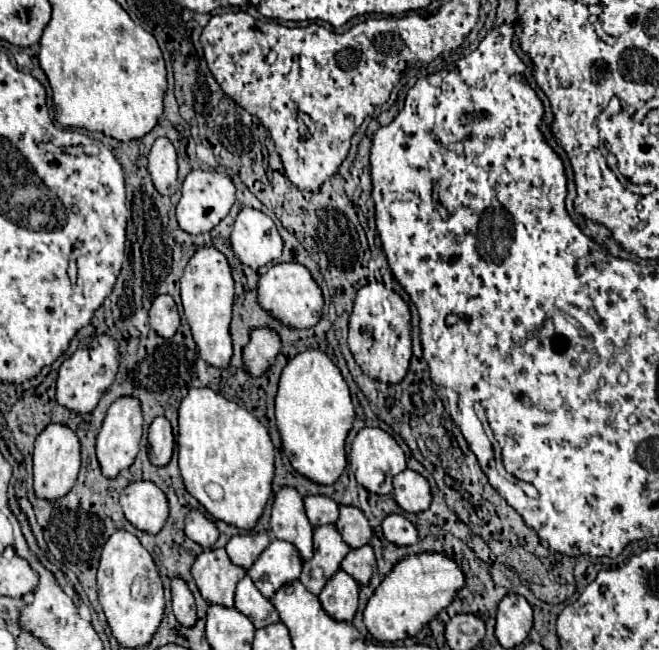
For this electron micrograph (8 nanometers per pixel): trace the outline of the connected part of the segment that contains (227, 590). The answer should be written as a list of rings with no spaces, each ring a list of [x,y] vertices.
[[[208,548],[196,558],[192,574],[210,604],[234,606],[234,590],[238,580],[246,576],[246,570],[232,564],[224,548]]]

